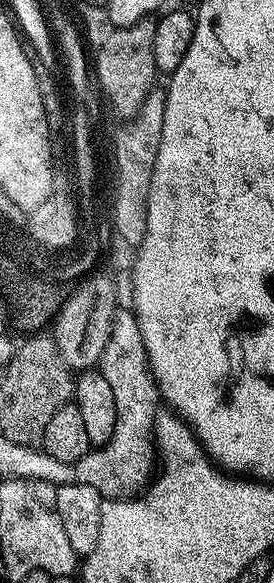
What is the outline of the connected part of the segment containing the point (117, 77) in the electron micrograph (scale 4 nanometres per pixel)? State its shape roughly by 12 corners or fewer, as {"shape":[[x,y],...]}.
{"shape":[[155,20],[116,27],[92,63],[101,94],[155,86]]}

